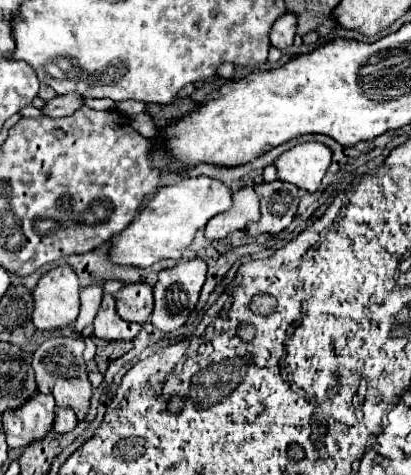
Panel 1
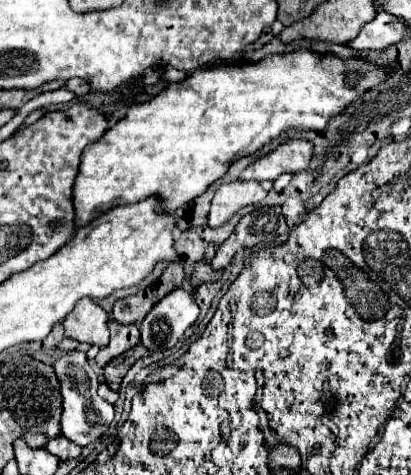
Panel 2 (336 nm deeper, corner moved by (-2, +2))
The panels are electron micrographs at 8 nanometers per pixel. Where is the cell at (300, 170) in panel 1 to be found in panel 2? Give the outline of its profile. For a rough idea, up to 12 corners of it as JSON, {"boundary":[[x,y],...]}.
{"boundary":[[289,140],[241,172],[241,180],[277,180],[307,170],[313,144]]}

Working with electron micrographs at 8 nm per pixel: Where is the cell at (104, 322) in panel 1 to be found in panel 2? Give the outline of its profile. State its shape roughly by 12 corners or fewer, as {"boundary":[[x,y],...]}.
{"boundary":[[109,318],[111,340],[99,350],[97,366],[133,348],[141,338],[135,324]]}

